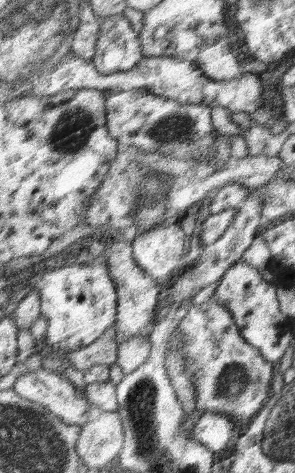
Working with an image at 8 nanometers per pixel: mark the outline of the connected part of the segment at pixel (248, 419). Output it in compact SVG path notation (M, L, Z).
M211 298L200 305L193 306L178 329L183 335L183 353L187 359L187 371L193 375L197 387L198 411L230 416L238 424L234 433L234 438L238 440L249 429L250 423L258 417L273 394L271 387L273 387L278 364L267 360L262 349L247 343L241 328L237 325L233 311L217 299Z

